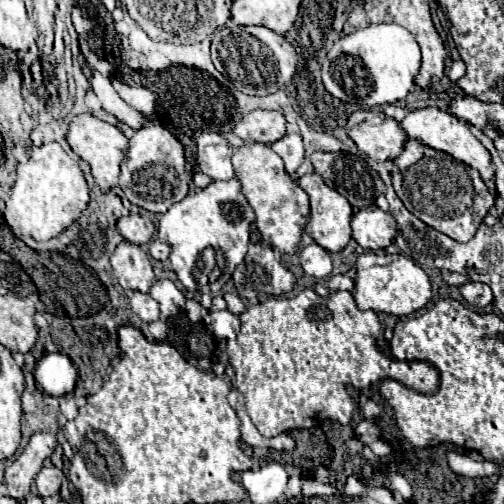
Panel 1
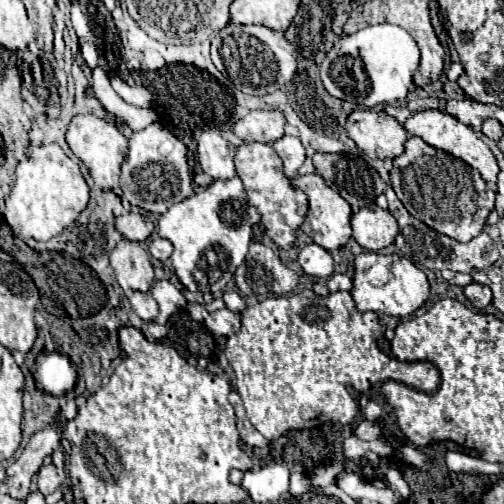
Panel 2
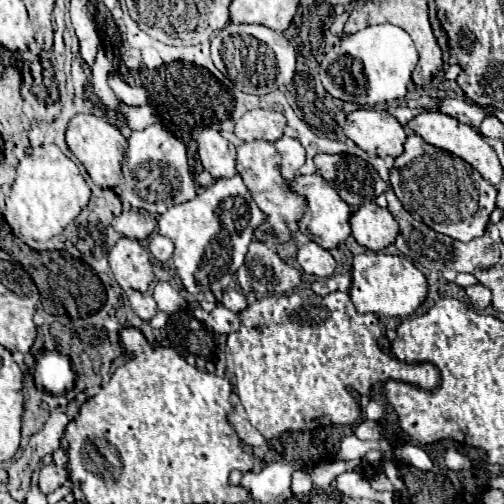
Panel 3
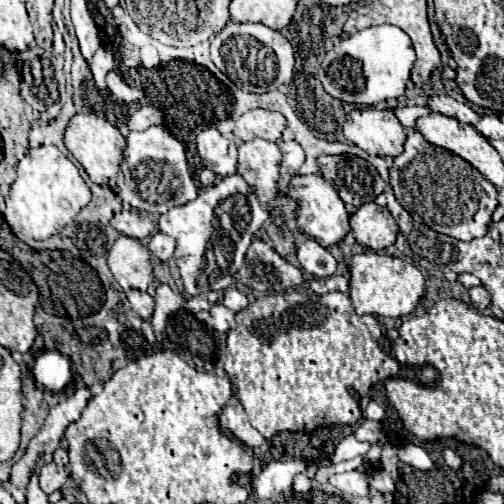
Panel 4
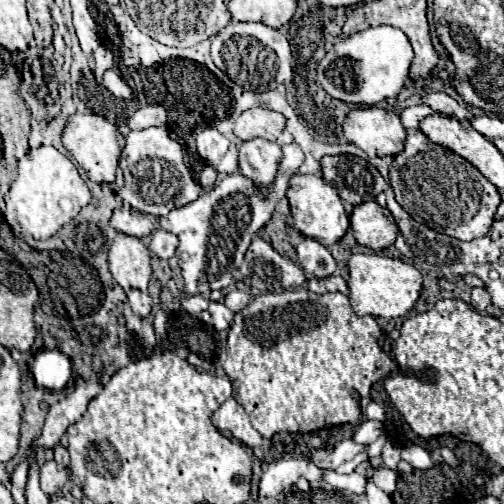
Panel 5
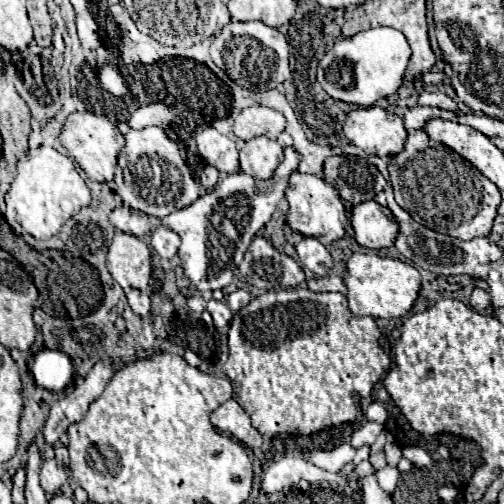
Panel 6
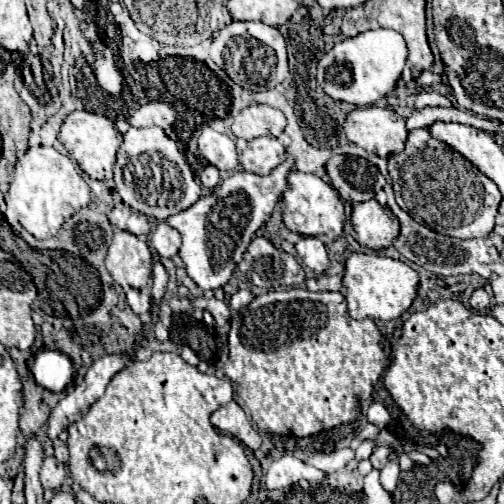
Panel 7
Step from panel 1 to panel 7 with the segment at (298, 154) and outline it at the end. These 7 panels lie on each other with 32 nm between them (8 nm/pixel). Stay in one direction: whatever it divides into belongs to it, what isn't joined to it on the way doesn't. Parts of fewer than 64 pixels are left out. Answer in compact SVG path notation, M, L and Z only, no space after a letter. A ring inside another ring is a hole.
M286 154L286 160L268 176L256 176L244 170L234 172L232 176L222 180L208 196L202 196L184 212L172 214L168 216L168 220L164 220L168 226L180 232L182 246L178 254L184 262L186 274L198 288L216 290L224 288L230 282L252 236L272 216L274 206L282 200L290 170L294 170L294 158L292 154Z

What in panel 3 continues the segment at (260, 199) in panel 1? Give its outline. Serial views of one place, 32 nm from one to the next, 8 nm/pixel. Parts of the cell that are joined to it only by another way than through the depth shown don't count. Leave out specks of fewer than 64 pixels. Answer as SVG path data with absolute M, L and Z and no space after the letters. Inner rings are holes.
M254 140L246 142L238 148L236 154L236 170L242 176L248 192L252 194L252 200L258 204L258 208L264 212L264 222L270 226L272 236L280 242L286 244L290 242L290 224L298 224L300 216L304 214L306 200L304 196L296 194L290 190L288 182L280 174L280 154L274 148L274 144L264 142L264 140Z

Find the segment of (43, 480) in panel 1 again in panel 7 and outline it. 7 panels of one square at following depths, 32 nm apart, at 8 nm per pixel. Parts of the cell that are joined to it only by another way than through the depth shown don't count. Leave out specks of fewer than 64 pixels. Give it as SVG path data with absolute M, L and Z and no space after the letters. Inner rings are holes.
M54 456L52 458L44 458L42 462L42 470L40 470L40 482L44 488L56 492L62 488L62 484L66 482L66 468L64 464L60 464Z

